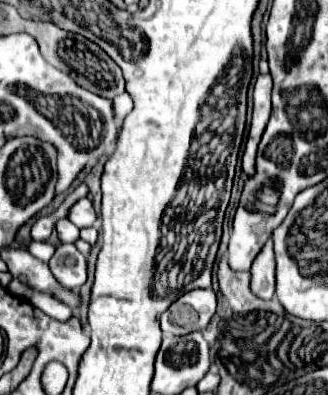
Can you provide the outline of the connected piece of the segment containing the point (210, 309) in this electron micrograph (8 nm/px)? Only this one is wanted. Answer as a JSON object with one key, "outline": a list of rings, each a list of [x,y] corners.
{"outline":[[[193,289],[171,303],[171,307],[161,315],[161,329],[167,335],[187,335],[191,331],[201,331],[215,315],[215,309],[217,295],[213,289]]]}

